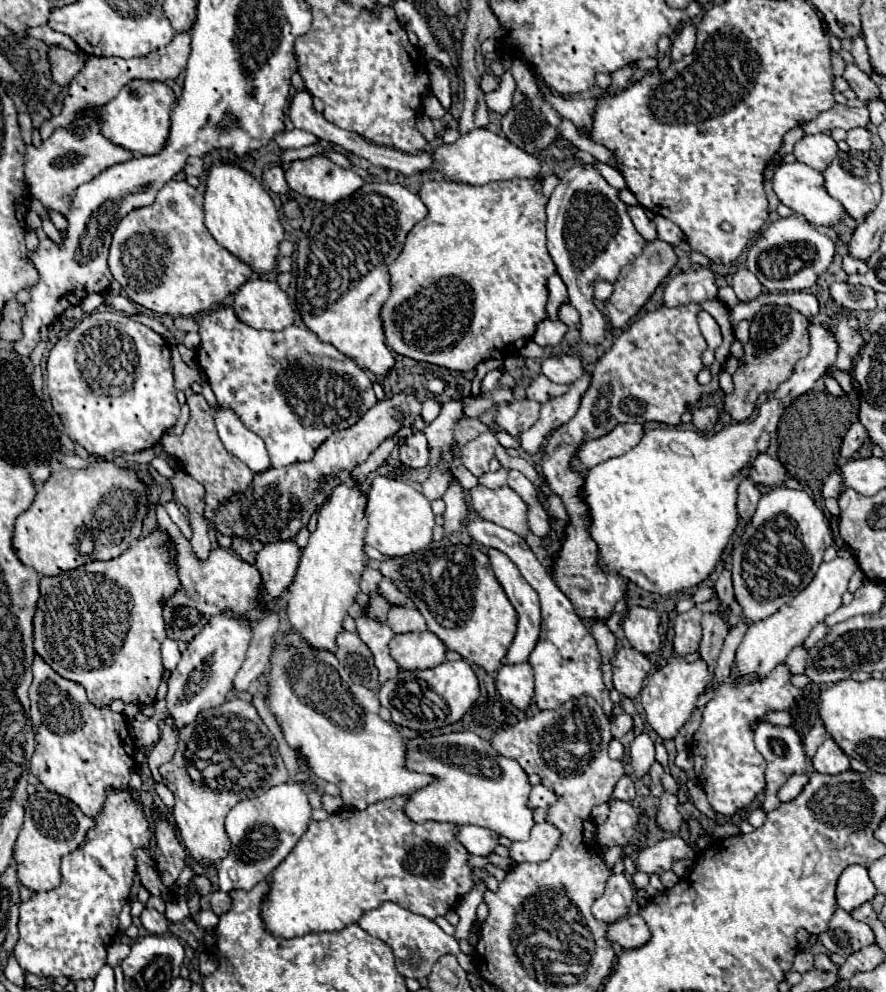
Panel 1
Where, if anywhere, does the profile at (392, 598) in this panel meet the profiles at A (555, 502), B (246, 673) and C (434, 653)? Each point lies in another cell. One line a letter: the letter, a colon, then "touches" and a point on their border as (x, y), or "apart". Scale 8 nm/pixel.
A: apart
B: apart
C: apart

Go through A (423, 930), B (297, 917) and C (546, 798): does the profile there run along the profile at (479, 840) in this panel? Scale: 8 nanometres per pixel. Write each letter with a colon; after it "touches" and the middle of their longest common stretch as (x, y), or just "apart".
A: apart
B: touches (460, 842)
C: apart

